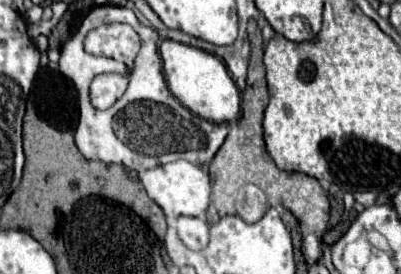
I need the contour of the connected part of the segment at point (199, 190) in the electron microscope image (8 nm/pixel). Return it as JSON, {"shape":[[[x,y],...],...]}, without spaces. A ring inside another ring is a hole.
{"shape":[[[173,161],[167,165],[159,165],[155,169],[147,169],[139,177],[141,177],[141,183],[143,183],[147,195],[163,209],[163,213],[169,219],[175,219],[181,215],[199,217],[209,207],[209,193],[211,193],[209,173],[205,169],[201,169],[199,165],[193,165],[189,161]]]}

